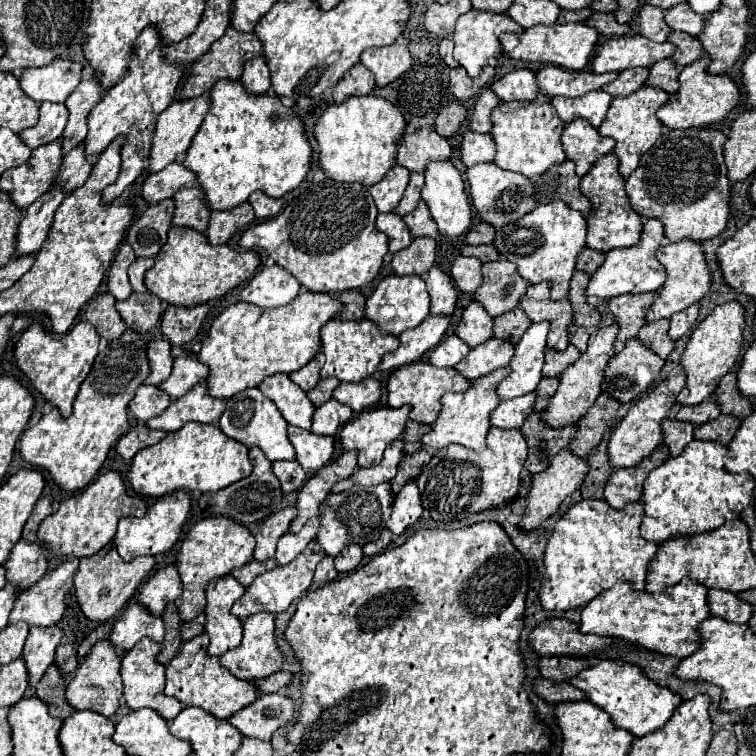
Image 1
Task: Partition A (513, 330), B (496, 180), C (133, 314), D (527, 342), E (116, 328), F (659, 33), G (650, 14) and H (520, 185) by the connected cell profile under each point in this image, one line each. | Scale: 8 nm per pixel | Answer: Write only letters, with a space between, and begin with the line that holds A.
A
B H
C
D
E
F G

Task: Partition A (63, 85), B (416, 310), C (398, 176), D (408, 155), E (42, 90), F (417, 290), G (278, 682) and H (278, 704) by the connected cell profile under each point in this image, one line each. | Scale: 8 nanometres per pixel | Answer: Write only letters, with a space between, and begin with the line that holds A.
A E
B F
C
D
G
H

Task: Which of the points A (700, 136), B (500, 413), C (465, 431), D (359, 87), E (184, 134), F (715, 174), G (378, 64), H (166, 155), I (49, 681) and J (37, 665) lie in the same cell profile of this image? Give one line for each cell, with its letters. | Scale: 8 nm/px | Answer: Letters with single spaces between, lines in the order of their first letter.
A F
B
C
D
E H
G
I
J

